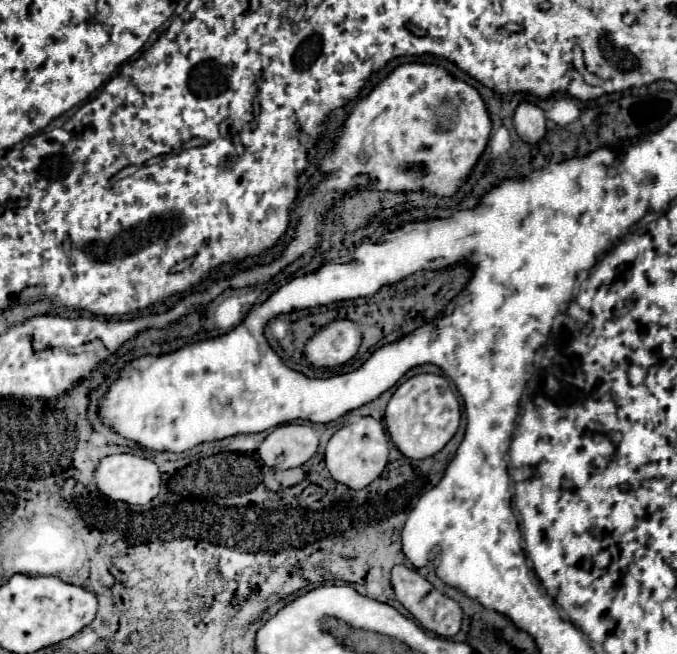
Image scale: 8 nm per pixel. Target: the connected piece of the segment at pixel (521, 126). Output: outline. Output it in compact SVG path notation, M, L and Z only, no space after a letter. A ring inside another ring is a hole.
M520 102L514 110L514 128L526 142L536 142L544 136L546 118L542 108L538 108L532 102Z

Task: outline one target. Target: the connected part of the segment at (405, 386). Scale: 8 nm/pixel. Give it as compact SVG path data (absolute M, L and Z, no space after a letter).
M418 374L402 382L386 406L386 430L394 446L412 460L422 460L440 452L456 434L460 424L460 404L444 376Z

